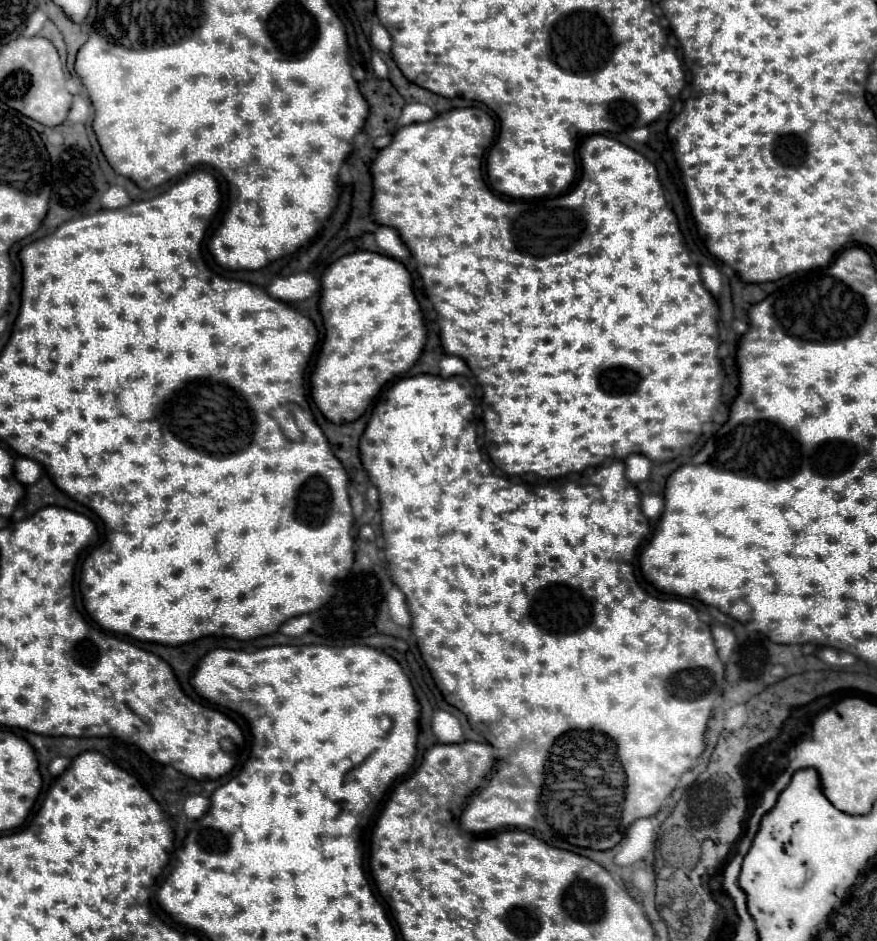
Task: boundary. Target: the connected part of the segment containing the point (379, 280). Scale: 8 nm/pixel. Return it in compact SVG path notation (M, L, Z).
M357 251L337 259L321 277L321 315L325 321L325 341L311 377L311 395L319 411L331 423L347 423L359 419L367 407L373 403L377 393L385 383L397 375L409 371L419 355L423 353L427 341L427 327L419 301L413 293L413 277L407 267L387 255Z

